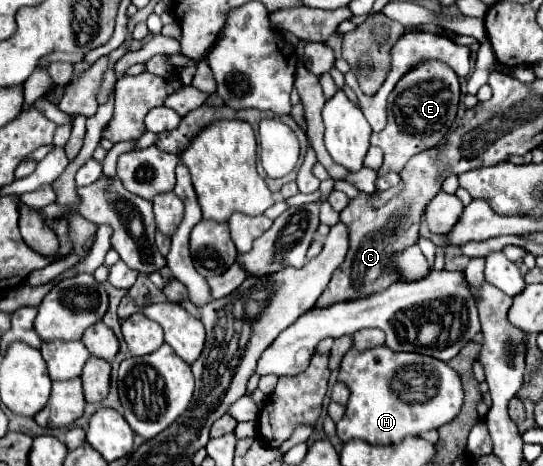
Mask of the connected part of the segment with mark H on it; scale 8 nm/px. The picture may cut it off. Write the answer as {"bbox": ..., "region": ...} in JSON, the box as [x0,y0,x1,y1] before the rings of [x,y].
{"bbox":[337,345,463,445],"region":[[[385,345],[363,353],[351,349],[341,361],[339,381],[351,389],[347,411],[337,423],[341,441],[363,439],[373,445],[399,443],[407,435],[439,429],[463,405],[463,385],[447,363],[419,353],[391,351]]]}

